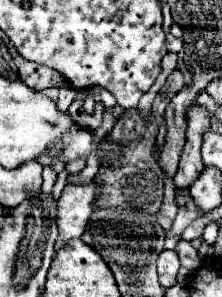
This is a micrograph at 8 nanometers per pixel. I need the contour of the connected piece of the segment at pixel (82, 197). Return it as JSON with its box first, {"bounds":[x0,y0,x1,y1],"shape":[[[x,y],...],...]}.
{"bounds":[54,182,98,250],"shape":[[[94,182],[84,186],[66,186],[56,208],[58,240],[54,250],[60,250],[70,238],[82,238],[92,214],[92,202],[98,196]]]}

